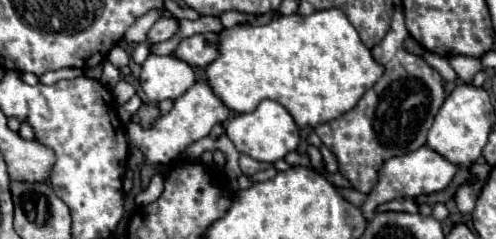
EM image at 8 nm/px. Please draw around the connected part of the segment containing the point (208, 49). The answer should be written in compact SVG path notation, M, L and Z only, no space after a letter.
M204 33L204 35L192 35L174 51L174 57L186 61L188 65L206 67L218 57L218 35L216 33Z

